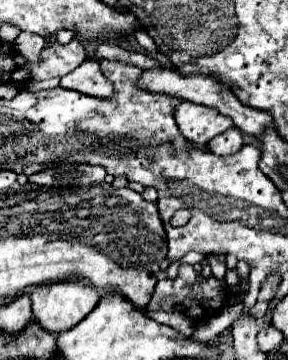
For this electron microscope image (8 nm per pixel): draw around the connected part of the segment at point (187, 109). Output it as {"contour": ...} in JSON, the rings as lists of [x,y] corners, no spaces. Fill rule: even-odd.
{"contour":[[[182,102],[174,116],[184,138],[194,144],[206,144],[214,136],[232,128],[232,118],[222,116],[216,108],[200,106],[194,102]]]}

